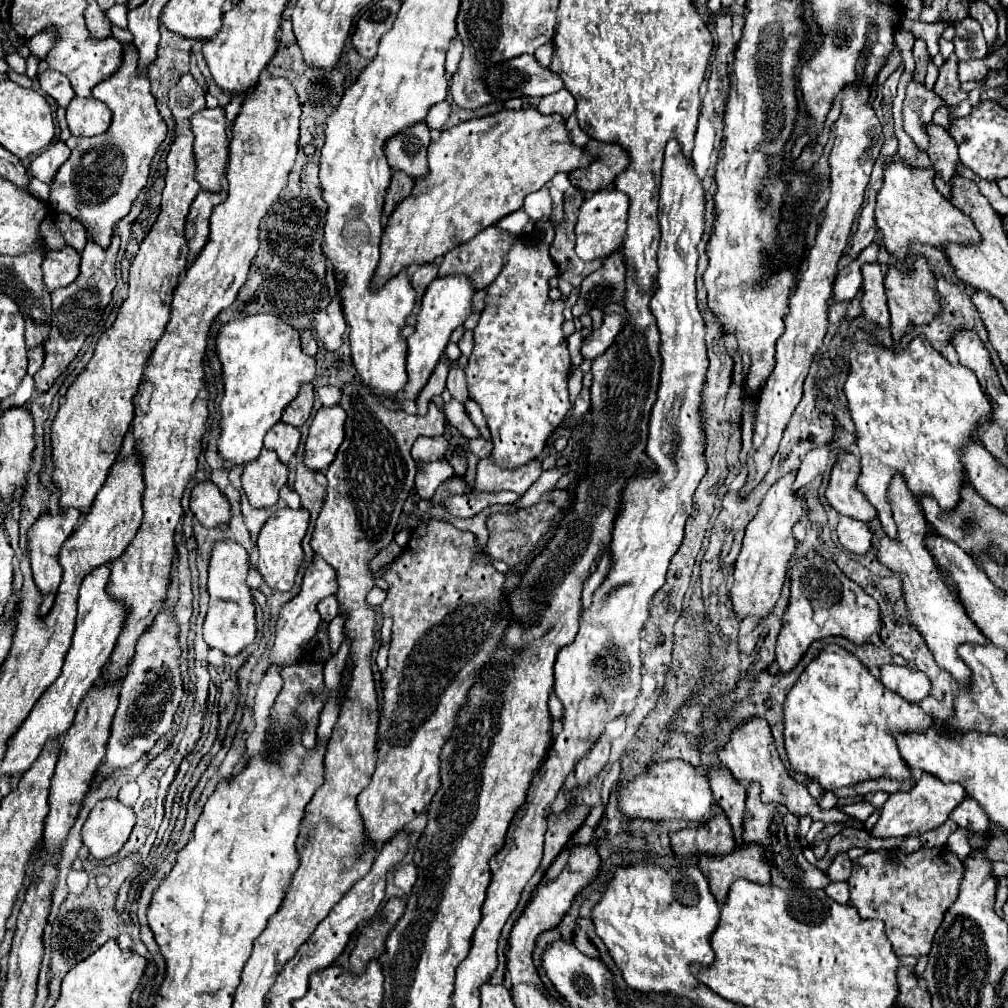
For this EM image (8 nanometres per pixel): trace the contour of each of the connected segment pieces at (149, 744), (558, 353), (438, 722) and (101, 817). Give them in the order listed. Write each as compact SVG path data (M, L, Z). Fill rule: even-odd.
M165 602L165 608L155 618L151 628L137 640L137 654L131 660L125 678L121 680L119 708L113 718L105 764L99 770L101 774L105 770L115 770L135 764L145 752L149 752L149 748L153 748L155 740L171 728L173 714L177 712L177 706L183 698L183 684L179 672L181 650L177 642L177 632L179 630L173 618L171 604Z
M531 236L519 238L509 248L505 260L507 262L503 264L497 280L487 288L485 308L477 326L473 328L475 344L465 368L465 378L469 398L481 406L491 430L491 440L495 446L491 452L493 464L513 470L543 452L547 438L557 430L557 426L563 422L563 416L571 408L567 394L567 368L571 358L561 330L561 324L565 322L565 304L563 300L549 298L549 280L557 276L557 264L549 256L549 244Z
M421 520L415 532L411 532L409 544L401 556L391 562L383 578L389 590L381 610L393 618L389 666L387 672L383 672L387 688L383 690L383 708L377 726L377 768L369 786L357 796L363 828L367 828L367 838L377 848L389 842L403 824L421 814L437 792L439 748L447 742L455 726L455 712L467 702L467 692L475 676L485 662L489 662L489 652L497 648L507 626L505 618L509 616L503 596L505 576L491 566L489 556L481 550L471 532L457 530L447 522Z
M115 798L101 800L83 824L83 844L97 860L117 854L135 826L135 814Z

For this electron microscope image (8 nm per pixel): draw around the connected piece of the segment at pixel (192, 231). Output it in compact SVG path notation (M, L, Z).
M199 192L197 198L191 204L191 212L187 216L187 224L185 224L185 238L187 238L187 246L189 246L189 262L193 262L199 252L203 250L207 236L209 236L209 216L211 210L221 204L225 200L227 192Z

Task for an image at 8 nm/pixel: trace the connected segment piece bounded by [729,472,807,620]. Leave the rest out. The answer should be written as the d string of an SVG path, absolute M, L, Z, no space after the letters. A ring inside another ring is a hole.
M791 472L767 490L767 494L759 506L759 512L745 528L743 548L735 560L733 586L729 592L733 612L739 620L743 620L747 616L763 620L773 610L773 606L781 594L781 586L785 582L789 560L791 560L795 546L797 546L793 532L791 532L791 526L807 512L805 500L797 498L797 492L793 490L795 476L797 474Z

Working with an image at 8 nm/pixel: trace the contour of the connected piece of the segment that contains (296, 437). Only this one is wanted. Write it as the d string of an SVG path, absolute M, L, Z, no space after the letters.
M277 422L271 432L267 432L265 436L265 448L271 448L277 452L279 460L283 464L289 462L289 458L297 452L301 440L301 432L295 426L289 426L285 422Z

